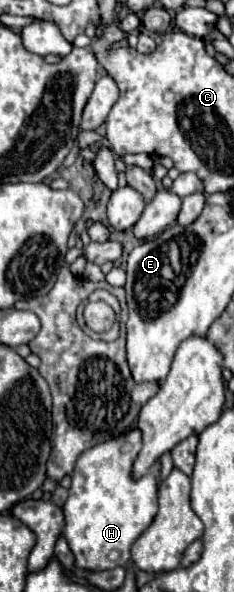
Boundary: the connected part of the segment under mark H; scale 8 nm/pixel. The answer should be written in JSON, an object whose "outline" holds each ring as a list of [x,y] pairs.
{"outline":[[[132,429],[118,439],[86,449],[78,457],[64,503],[64,537],[74,553],[74,567],[84,571],[106,571],[126,565],[132,543],[150,527],[158,511],[156,491],[160,463],[156,463],[148,475],[134,481],[130,469],[140,447],[142,439],[138,429]]]}

